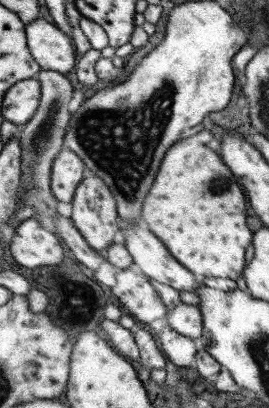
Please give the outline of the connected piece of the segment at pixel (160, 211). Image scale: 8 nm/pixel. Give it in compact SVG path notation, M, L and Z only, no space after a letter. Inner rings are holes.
M194 136L174 142L165 153L142 206L142 221L196 277L236 280L242 276L244 255L253 242L246 225L247 199L238 178L220 155Z

